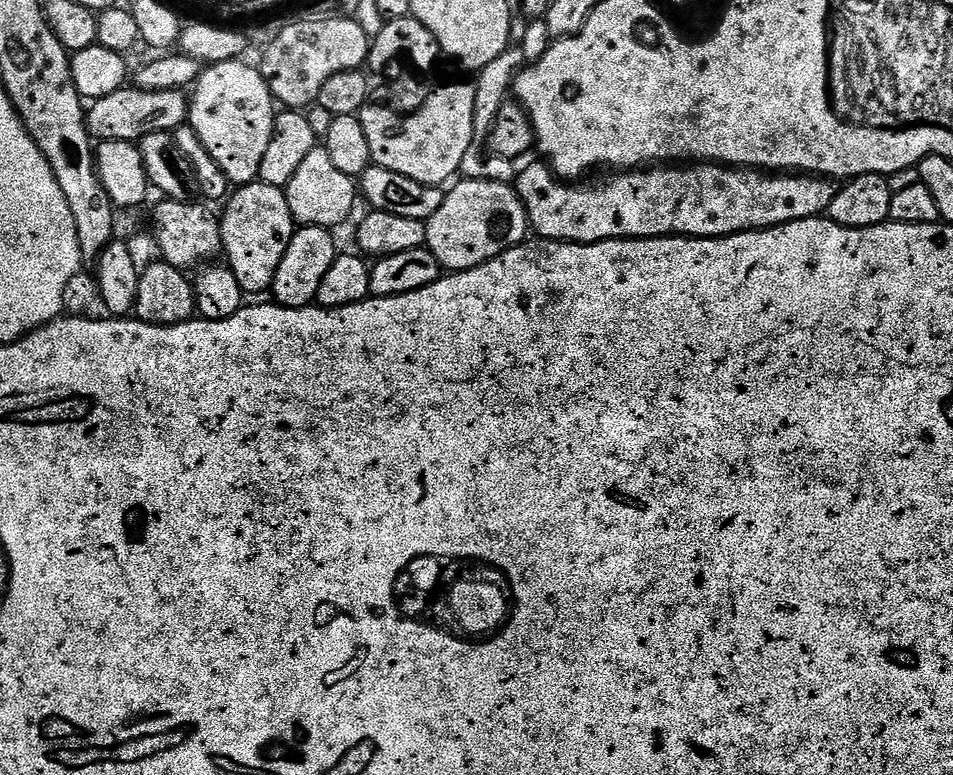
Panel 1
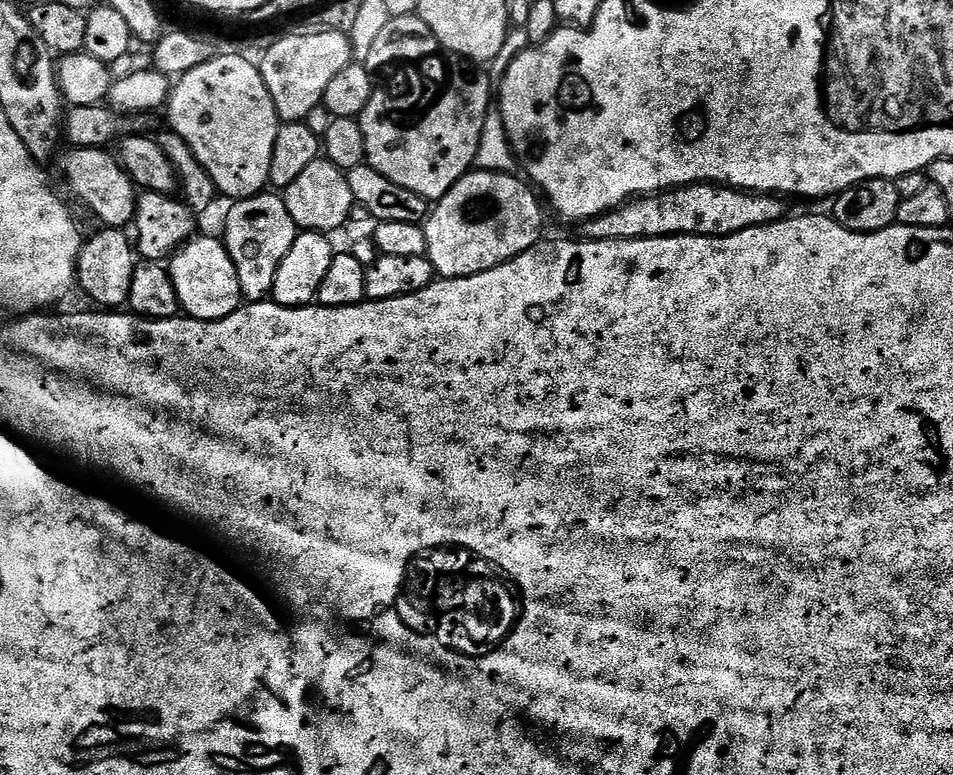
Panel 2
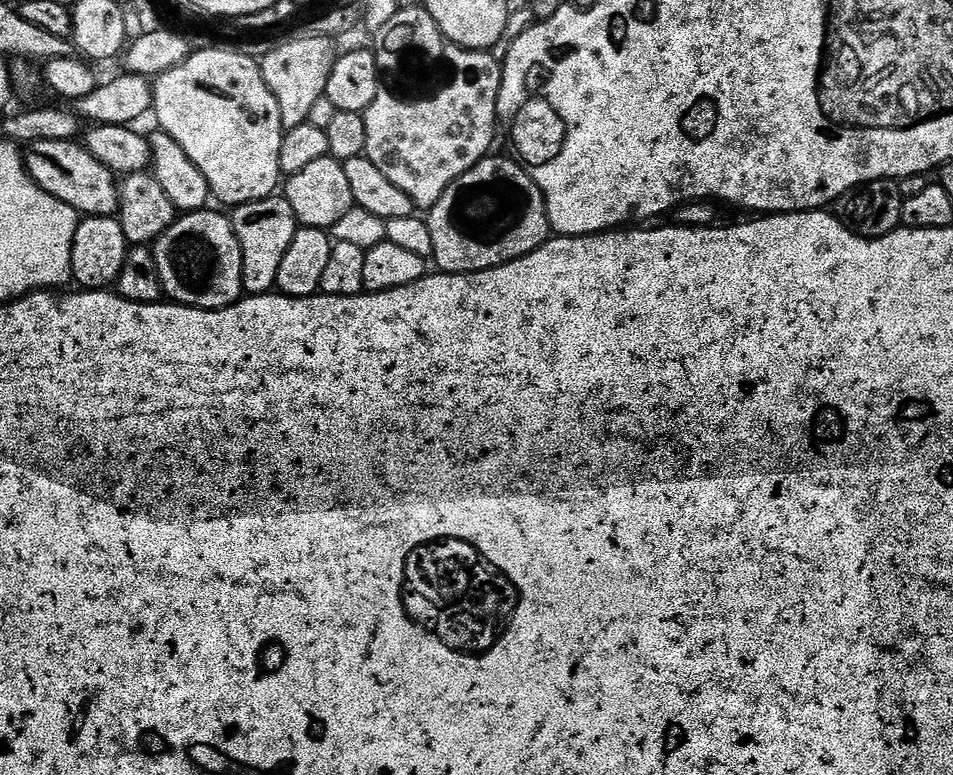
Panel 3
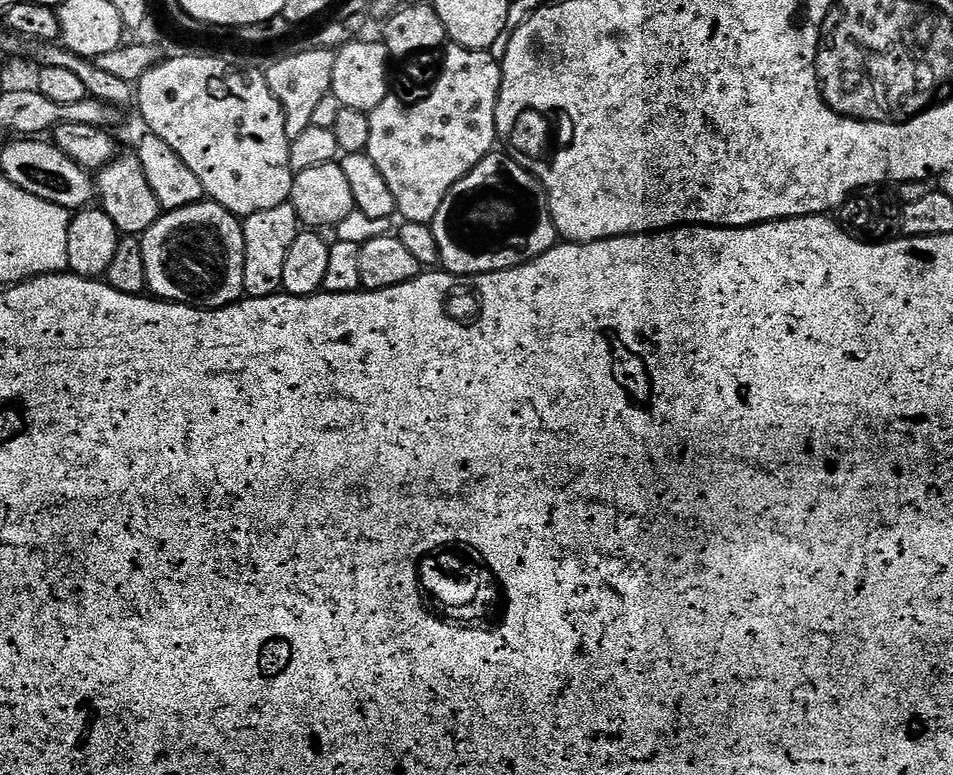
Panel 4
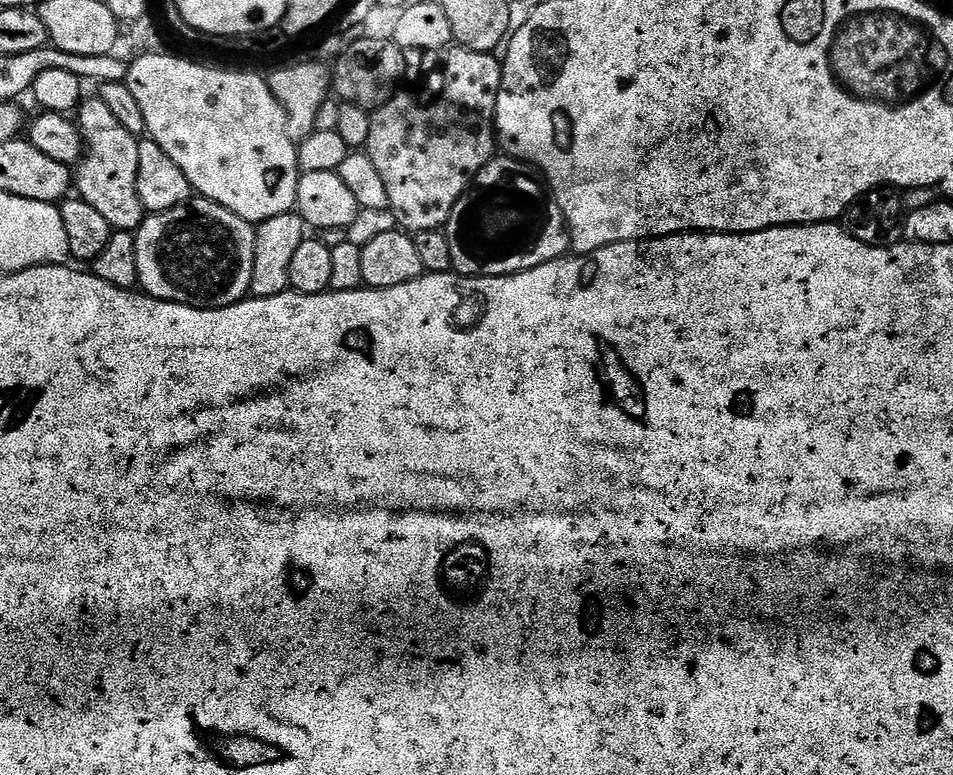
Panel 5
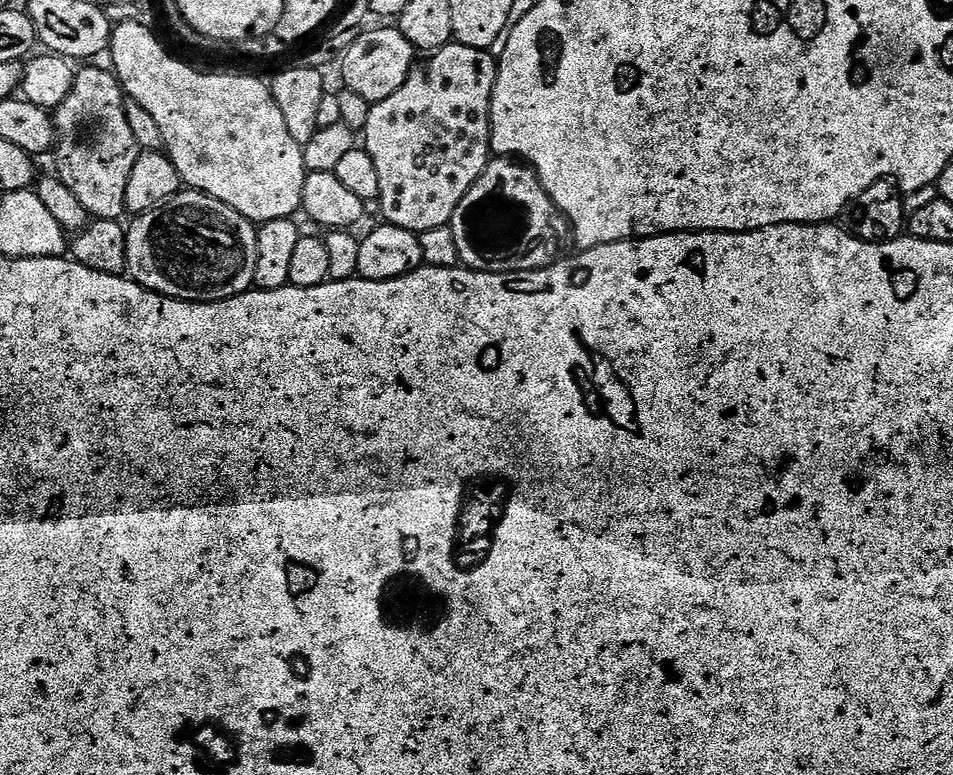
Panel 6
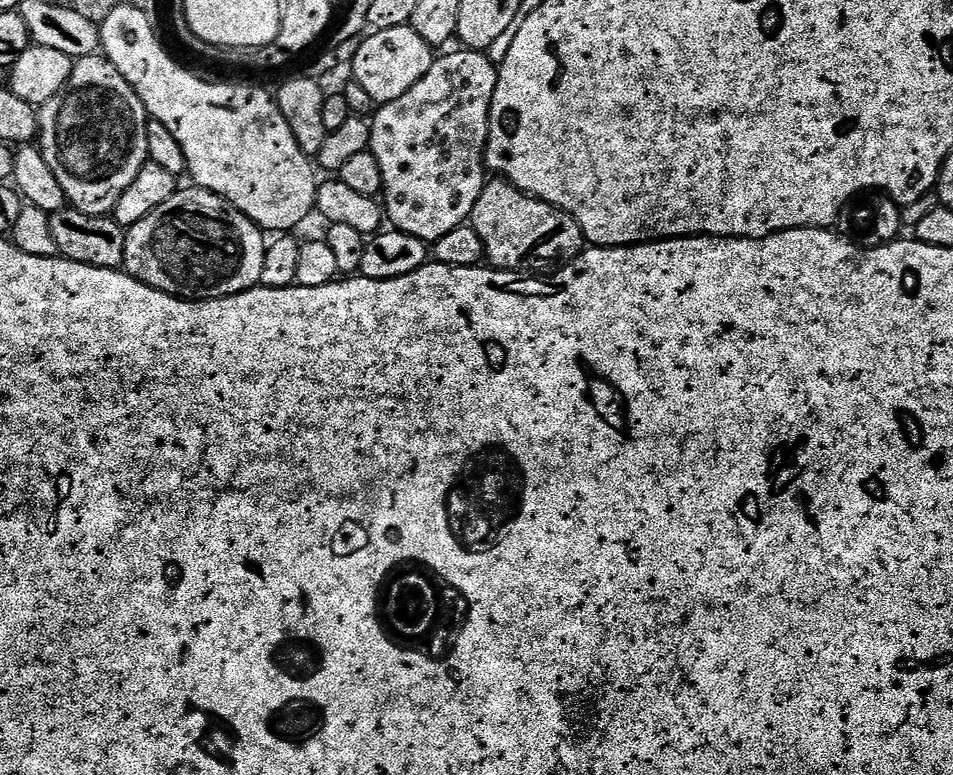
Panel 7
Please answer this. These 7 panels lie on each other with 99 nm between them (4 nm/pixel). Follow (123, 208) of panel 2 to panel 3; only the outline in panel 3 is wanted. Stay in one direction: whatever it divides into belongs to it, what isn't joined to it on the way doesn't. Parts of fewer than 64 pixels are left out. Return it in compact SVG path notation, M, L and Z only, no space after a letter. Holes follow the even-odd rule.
M75 139L29 143L24 167L39 188L58 198L58 202L66 202L66 206L70 206L81 217L116 216L119 213L120 185L116 173L102 166L102 162L98 162L98 158L94 158L87 147Z

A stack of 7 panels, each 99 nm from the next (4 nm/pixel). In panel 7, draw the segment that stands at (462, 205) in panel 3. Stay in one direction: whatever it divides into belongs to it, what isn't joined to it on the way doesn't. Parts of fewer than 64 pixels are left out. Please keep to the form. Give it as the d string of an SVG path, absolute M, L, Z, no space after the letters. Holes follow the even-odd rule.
M492 178L485 183L472 211L470 227L478 234L478 238L482 238L487 263L493 268L499 268L501 272L515 272L523 269L523 264L532 268L535 264L548 264L551 260L553 265L563 266L575 260L586 247L582 230L571 214L560 208L553 208L551 204L536 196L529 196L503 178Z

